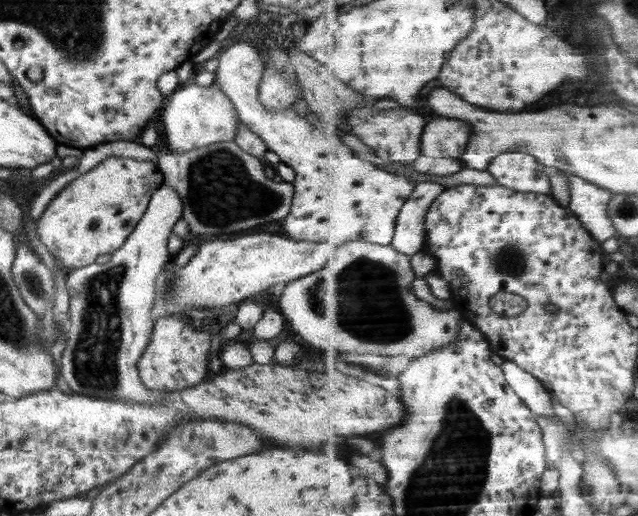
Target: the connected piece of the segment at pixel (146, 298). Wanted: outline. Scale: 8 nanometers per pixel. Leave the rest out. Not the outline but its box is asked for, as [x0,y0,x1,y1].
[59,185,183,403]

